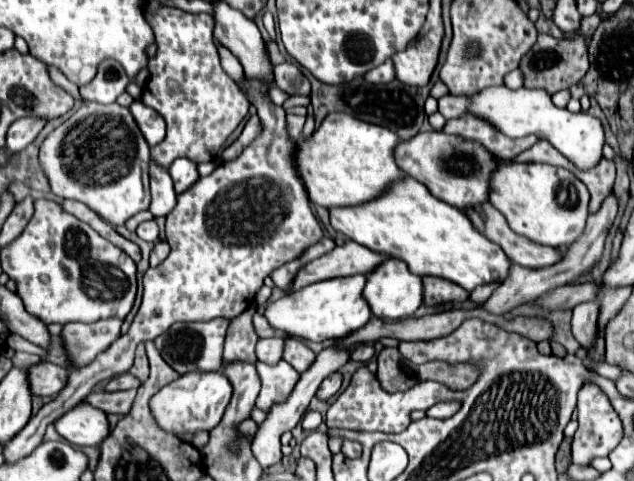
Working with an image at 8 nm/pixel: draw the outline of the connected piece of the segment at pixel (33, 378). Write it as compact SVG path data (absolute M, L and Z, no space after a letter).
M40 361L38 365L32 365L26 371L28 371L28 385L34 395L56 395L64 389L68 381L68 369L48 361Z

